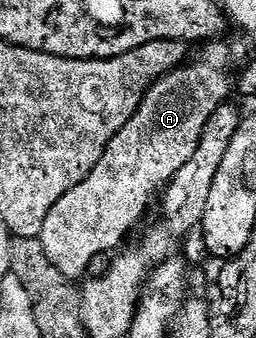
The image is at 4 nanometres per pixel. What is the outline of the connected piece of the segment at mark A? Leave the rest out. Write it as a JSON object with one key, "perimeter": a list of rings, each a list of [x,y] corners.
{"perimeter":[[[209,43],[204,46],[205,54],[201,61],[190,60],[177,69],[172,69],[166,77],[159,78],[152,85],[135,115],[111,139],[111,143],[103,151],[103,159],[95,163],[91,175],[79,183],[79,187],[71,187],[55,207],[51,207],[51,215],[47,215],[47,223],[43,223],[43,231],[39,240],[43,243],[43,251],[47,251],[47,259],[63,271],[70,279],[84,278],[91,259],[96,254],[113,253],[126,244],[125,236],[132,231],[137,220],[145,213],[149,199],[172,181],[174,175],[195,155],[195,147],[199,147],[199,139],[203,139],[203,127],[207,127],[207,119],[215,115],[220,105],[230,100],[229,92],[234,92],[235,81],[229,78],[229,68],[233,65],[233,53],[225,43]]]}

